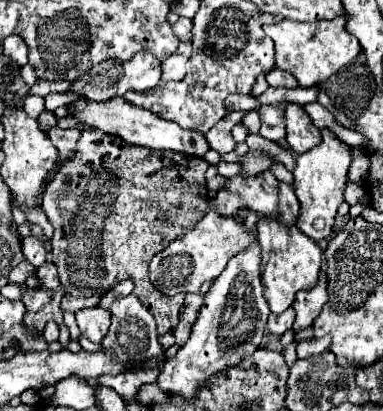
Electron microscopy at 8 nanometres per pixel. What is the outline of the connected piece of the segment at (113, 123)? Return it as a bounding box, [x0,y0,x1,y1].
[66,97,210,157]

